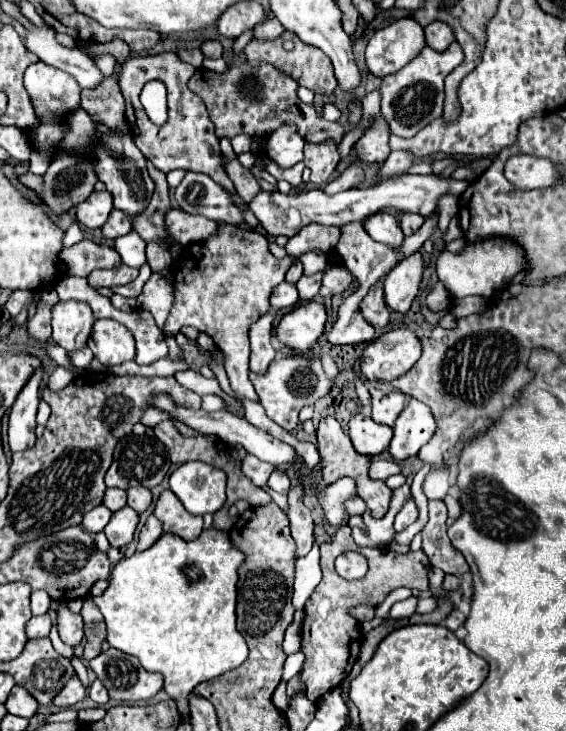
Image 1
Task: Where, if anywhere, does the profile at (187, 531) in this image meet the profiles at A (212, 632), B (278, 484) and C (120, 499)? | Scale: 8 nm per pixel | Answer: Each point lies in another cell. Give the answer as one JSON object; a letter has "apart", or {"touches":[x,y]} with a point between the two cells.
{"A":{"touches":[182,537]},"B":"apart","C":"apart"}

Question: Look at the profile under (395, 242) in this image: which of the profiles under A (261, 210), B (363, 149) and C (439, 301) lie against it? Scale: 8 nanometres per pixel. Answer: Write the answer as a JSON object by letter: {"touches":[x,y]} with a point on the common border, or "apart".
{"A":{"touches":[372,214]},"B":"apart","C":"apart"}

